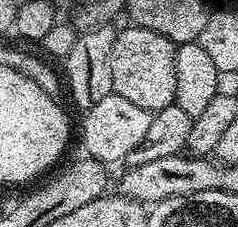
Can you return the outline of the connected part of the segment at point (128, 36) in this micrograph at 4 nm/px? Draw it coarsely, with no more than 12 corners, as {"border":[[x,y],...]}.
{"border":[[127,25],[109,57],[112,92],[152,113],[177,93],[176,44]]}

